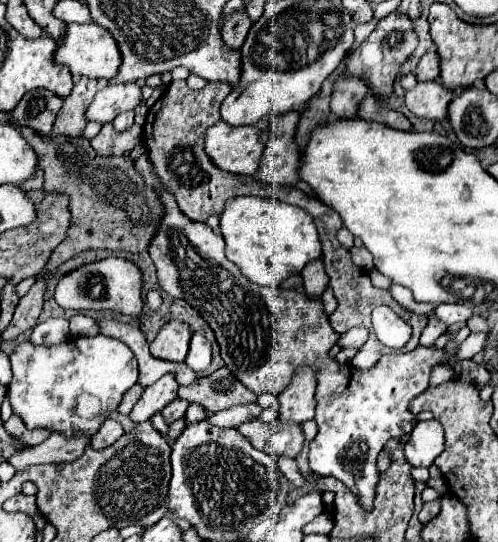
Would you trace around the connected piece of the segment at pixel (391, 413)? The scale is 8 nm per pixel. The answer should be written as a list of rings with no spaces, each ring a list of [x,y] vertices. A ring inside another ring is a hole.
[[[155,175],[155,183],[149,183],[149,187],[155,189],[161,207],[163,207],[163,219],[157,227],[155,239],[151,239],[149,255],[157,269],[159,285],[165,293],[171,297],[187,301],[191,307],[195,307],[201,317],[209,323],[209,327],[215,331],[217,343],[221,347],[221,357],[227,363],[227,369],[255,395],[261,393],[273,393],[281,395],[285,387],[289,387],[291,379],[295,377],[295,371],[299,367],[315,367],[317,369],[317,411],[315,411],[315,423],[319,427],[315,439],[309,443],[309,467],[317,475],[333,475],[339,481],[343,481],[359,499],[365,509],[373,507],[373,495],[375,495],[375,483],[377,483],[377,455],[383,449],[385,441],[391,437],[403,437],[411,433],[411,417],[409,411],[411,399],[421,395],[429,385],[429,373],[431,369],[441,361],[443,351],[433,347],[417,347],[409,353],[387,353],[383,355],[375,367],[371,369],[357,369],[353,365],[339,363],[335,357],[329,355],[331,347],[339,341],[339,333],[333,331],[329,325],[329,317],[325,313],[325,305],[321,299],[311,299],[295,289],[279,291],[273,287],[261,287],[251,283],[235,263],[231,263],[225,255],[225,241],[221,235],[217,235],[207,223],[195,223],[189,221],[177,207],[175,197],[171,191],[167,191],[161,183],[161,179]]]

